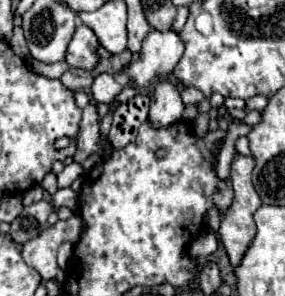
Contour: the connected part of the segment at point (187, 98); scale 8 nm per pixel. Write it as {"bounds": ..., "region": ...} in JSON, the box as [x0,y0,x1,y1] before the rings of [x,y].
{"bounds":[184,88,204,106],"region":[[[186,88],[184,90],[184,104],[186,106],[192,106],[192,104],[200,106],[202,100],[204,100],[204,94],[200,90],[196,90],[196,88]]]}

